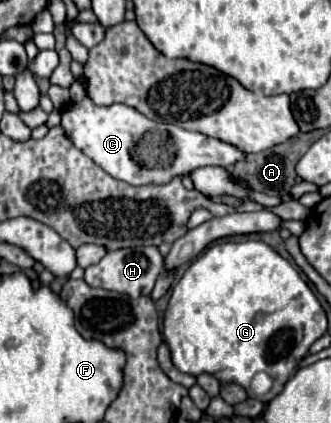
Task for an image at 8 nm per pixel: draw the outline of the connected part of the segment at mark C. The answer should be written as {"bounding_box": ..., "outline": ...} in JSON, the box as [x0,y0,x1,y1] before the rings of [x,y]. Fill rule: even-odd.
{"bounding_box":[61,97,245,185],"outline":[[[89,97],[79,103],[71,103],[67,109],[63,109],[61,127],[65,129],[73,145],[79,147],[85,155],[89,155],[111,177],[131,185],[161,185],[171,181],[175,175],[187,175],[197,167],[231,167],[237,161],[245,159],[245,153],[241,153],[241,149],[237,149],[235,145],[223,143],[203,133],[185,131],[169,123],[151,121],[137,109],[127,105],[99,107]],[[171,133],[183,135],[183,141],[177,141]]]}

